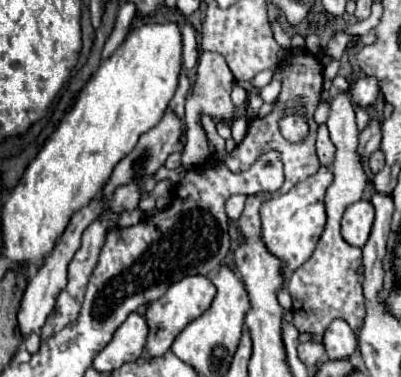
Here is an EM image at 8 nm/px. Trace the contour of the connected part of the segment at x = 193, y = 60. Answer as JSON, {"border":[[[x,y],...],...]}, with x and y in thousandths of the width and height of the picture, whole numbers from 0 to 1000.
{"border":[[[461,64],[451,74],[451,90],[456,90],[456,180],[481,186],[491,175],[491,159],[496,159],[491,85],[471,64]]]}

